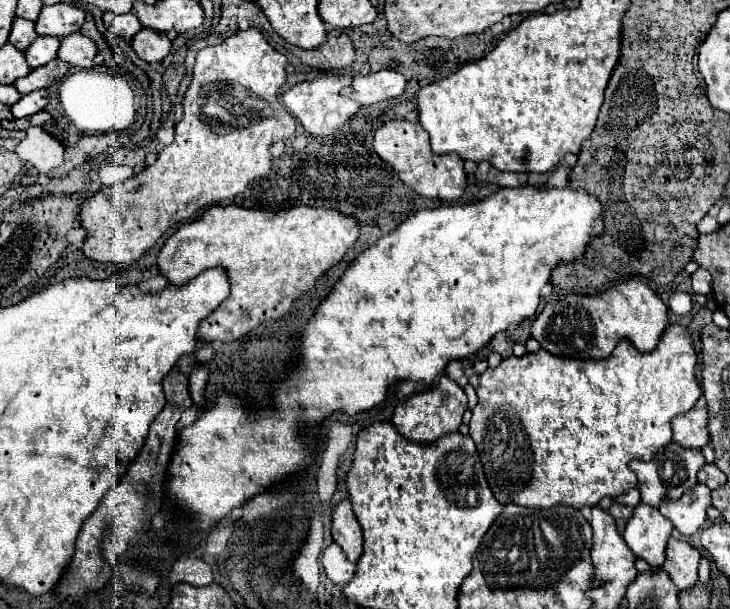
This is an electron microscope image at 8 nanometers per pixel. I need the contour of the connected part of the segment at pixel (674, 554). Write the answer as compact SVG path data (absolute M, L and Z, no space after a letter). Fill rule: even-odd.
M670 537L666 547L664 569L670 573L674 585L680 591L686 591L698 581L698 561L700 561L698 549L694 549L690 543L678 537Z

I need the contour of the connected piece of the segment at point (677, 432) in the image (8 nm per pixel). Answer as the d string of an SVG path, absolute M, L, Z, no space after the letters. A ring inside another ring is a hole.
M690 409L684 415L674 417L672 421L672 429L674 429L674 441L682 447L694 447L694 449L702 449L708 441L708 409Z

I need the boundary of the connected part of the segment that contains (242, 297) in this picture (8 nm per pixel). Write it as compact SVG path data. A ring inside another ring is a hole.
M218 205L182 225L166 241L158 255L158 267L172 285L184 285L210 267L226 269L232 293L202 321L200 341L230 343L244 337L260 323L290 313L294 303L316 285L318 277L342 261L346 249L350 249L358 237L358 219L338 209L298 205L280 211L264 211Z

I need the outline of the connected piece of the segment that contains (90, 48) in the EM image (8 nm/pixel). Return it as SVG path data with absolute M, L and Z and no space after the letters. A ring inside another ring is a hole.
M74 33L70 37L64 37L58 49L58 59L68 63L70 67L78 67L78 69L90 69L94 67L94 57L96 57L98 49L96 45L84 37L82 33Z

